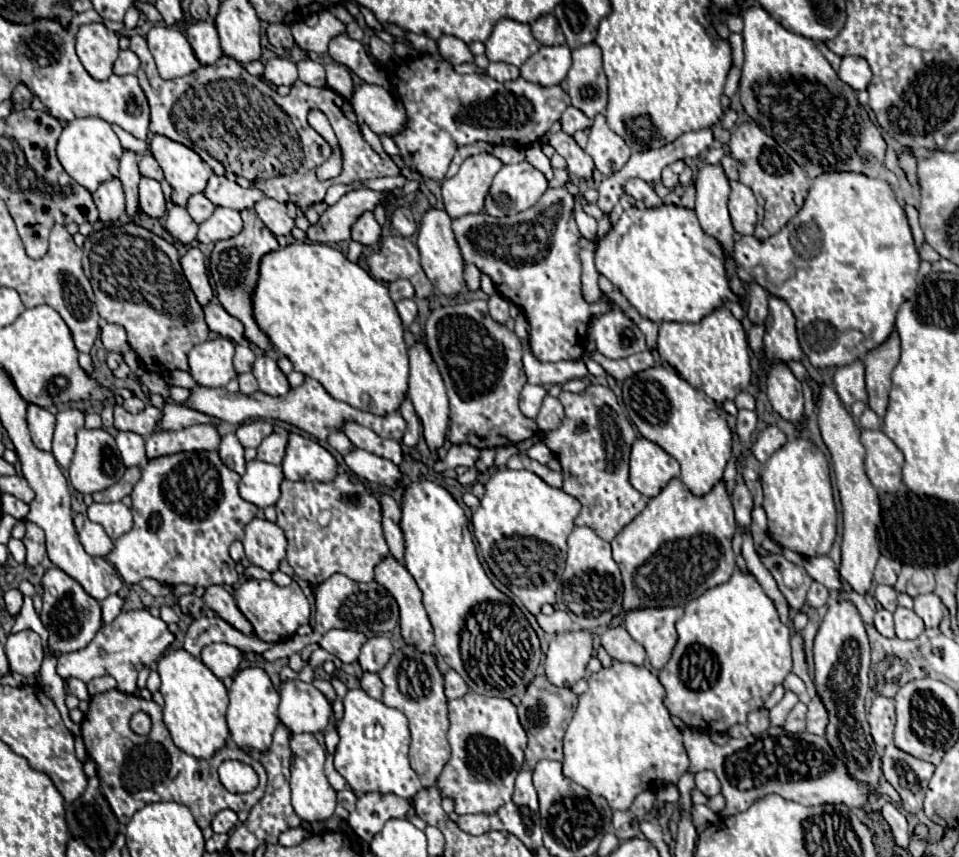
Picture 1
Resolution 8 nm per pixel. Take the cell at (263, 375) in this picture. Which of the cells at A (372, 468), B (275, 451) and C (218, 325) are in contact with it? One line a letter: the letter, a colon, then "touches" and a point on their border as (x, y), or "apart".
A: apart
B: apart
C: apart

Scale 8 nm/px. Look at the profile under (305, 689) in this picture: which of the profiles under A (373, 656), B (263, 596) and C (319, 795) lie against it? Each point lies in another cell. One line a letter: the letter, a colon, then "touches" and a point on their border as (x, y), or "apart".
A: apart
B: apart
C: touches (302, 732)

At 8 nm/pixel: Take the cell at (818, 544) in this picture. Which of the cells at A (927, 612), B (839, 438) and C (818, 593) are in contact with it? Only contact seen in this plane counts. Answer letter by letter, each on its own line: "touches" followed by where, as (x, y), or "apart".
A: apart
B: touches (831, 473)
C: apart

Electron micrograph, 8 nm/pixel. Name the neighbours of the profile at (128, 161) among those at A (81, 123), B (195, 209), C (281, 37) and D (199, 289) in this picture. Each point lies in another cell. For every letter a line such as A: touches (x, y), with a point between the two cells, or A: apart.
A: touches (118, 163)
B: apart
C: apart
D: apart

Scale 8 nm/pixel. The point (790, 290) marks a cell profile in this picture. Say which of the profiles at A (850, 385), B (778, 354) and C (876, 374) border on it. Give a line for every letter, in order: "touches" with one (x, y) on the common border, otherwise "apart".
A: touches (848, 364)
B: touches (793, 316)
C: touches (879, 345)

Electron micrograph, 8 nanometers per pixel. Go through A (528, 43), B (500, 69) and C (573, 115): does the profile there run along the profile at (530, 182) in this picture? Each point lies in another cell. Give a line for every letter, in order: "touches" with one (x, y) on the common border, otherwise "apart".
A: apart
B: apart
C: apart

